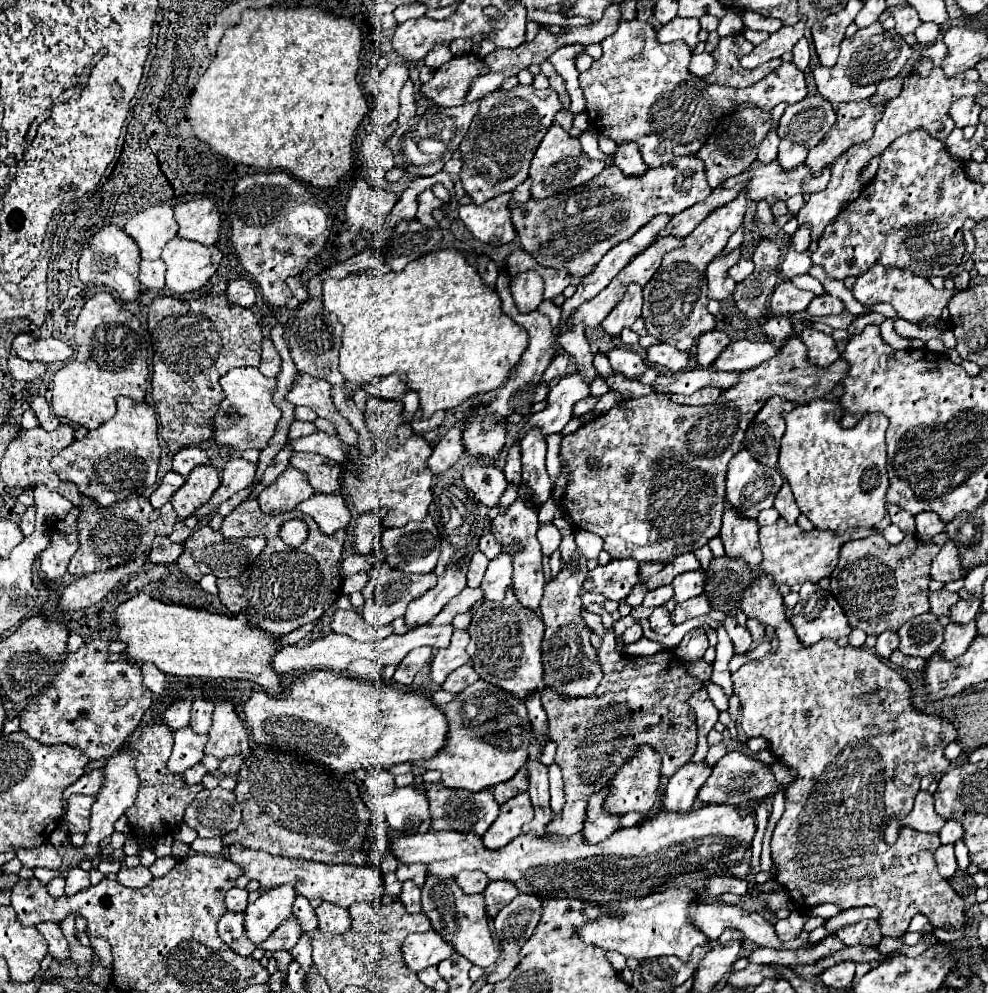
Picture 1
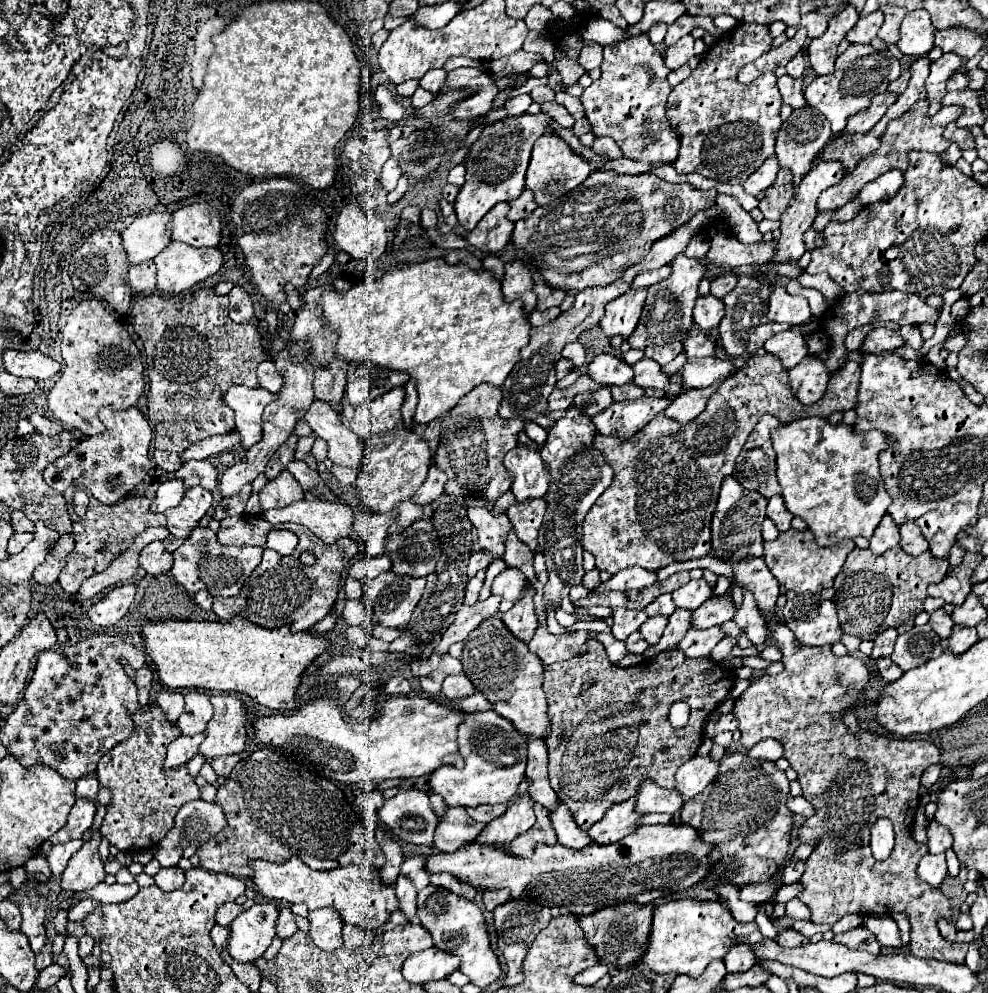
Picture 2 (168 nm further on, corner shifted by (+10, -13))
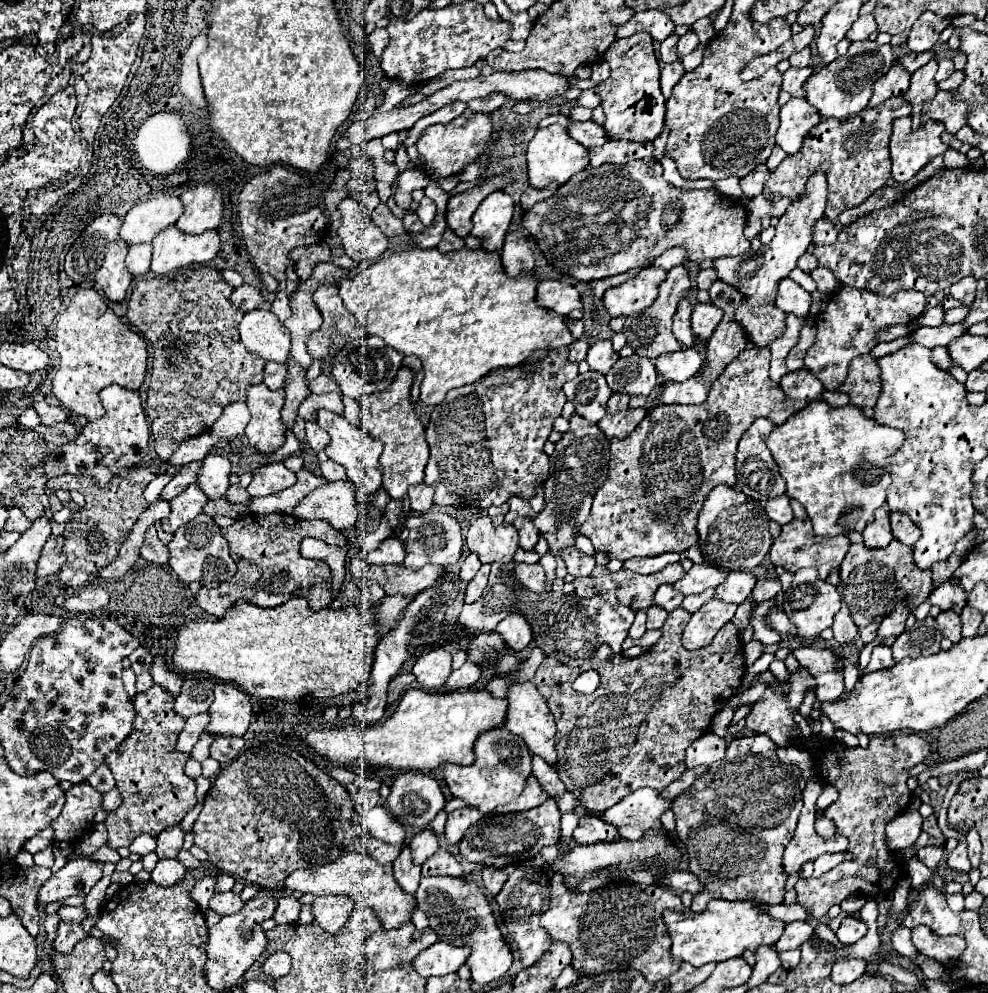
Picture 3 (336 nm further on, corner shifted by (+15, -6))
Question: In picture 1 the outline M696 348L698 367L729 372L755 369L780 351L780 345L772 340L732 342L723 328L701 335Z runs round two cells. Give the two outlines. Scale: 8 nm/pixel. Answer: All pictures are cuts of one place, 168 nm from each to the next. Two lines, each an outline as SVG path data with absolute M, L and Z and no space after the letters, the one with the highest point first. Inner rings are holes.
M718 328L714 331L709 331L701 335L699 342L696 345L696 361L697 365L703 369L712 369L715 359L719 354L732 342L730 337L723 328Z
M736 340L730 342L724 351L719 354L712 369L729 372L749 371L775 357L779 351L780 345L772 342L772 340Z

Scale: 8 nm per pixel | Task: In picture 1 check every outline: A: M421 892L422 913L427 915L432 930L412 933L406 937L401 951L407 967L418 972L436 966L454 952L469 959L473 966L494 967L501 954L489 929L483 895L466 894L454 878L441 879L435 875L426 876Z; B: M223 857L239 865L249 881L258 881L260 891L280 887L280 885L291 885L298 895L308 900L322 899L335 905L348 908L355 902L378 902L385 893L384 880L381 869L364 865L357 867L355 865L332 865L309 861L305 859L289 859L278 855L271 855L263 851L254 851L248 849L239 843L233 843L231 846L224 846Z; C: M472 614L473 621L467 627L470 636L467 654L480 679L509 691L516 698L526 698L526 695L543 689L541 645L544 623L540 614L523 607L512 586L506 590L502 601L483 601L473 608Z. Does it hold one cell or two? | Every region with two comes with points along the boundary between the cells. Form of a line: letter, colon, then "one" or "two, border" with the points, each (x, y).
A: two, border (432, 930), (444, 939), (454, 951)
B: one
C: one

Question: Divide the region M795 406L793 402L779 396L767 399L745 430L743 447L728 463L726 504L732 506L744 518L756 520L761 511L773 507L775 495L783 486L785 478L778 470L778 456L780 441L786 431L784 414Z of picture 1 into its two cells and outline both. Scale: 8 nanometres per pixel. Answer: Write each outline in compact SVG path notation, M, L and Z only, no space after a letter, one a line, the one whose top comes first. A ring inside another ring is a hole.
M779 396L770 397L745 430L744 449L764 466L778 468L780 441L786 431L784 414L796 404Z
M741 447L727 466L726 504L732 506L744 518L756 520L761 511L773 507L775 495L783 486L784 480L778 468L764 466L747 449Z

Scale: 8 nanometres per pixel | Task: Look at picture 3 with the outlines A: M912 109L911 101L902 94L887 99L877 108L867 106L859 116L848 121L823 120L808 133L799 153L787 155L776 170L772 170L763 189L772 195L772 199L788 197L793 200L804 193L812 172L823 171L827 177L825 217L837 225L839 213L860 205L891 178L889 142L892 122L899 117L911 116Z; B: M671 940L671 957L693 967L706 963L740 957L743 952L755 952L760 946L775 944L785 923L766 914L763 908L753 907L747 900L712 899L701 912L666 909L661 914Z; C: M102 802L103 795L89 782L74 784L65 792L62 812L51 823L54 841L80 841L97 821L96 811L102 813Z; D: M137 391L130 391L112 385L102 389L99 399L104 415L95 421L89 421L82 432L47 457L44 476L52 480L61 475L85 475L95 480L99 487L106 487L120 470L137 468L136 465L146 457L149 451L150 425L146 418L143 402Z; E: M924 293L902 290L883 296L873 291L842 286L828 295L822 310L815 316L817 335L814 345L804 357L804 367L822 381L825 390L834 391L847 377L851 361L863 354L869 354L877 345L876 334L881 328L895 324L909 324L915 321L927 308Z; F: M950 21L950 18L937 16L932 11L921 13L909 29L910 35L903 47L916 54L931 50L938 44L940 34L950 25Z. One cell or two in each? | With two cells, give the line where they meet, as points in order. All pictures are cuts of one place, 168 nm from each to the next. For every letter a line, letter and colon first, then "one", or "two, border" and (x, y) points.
A: one
B: one
C: one
D: one
E: one
F: one

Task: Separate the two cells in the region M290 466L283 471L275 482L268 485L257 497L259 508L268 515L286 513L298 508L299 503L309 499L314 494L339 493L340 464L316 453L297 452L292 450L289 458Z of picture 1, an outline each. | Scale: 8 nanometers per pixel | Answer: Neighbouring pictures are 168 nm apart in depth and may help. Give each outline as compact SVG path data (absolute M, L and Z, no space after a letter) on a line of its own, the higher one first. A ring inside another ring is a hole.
M292 450L289 458L290 467L299 469L307 476L314 494L339 493L340 464L316 453Z
M288 466L275 482L257 497L259 508L268 515L286 513L298 508L299 503L314 495L307 476Z

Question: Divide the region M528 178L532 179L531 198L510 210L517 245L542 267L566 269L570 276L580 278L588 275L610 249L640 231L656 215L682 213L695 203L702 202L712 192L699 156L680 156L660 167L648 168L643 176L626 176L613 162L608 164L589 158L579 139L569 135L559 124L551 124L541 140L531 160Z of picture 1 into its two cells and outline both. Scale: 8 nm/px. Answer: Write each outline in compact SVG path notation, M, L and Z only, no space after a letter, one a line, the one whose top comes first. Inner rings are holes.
M551 124L547 134L541 140L533 160L531 160L528 178L532 179L530 195L532 199L541 200L564 191L570 191L587 181L594 179L608 163L588 157L583 151L579 139L569 135L559 124Z
M680 156L671 159L671 162L660 167L648 168L643 176L626 176L611 162L599 172L599 175L584 185L546 199L530 198L523 205L512 208L511 222L516 231L517 245L532 255L539 265L552 269L566 269L570 276L583 278L610 249L640 231L640 228L656 215L673 216L682 213L695 203L702 202L711 192L707 184L705 166L699 156Z

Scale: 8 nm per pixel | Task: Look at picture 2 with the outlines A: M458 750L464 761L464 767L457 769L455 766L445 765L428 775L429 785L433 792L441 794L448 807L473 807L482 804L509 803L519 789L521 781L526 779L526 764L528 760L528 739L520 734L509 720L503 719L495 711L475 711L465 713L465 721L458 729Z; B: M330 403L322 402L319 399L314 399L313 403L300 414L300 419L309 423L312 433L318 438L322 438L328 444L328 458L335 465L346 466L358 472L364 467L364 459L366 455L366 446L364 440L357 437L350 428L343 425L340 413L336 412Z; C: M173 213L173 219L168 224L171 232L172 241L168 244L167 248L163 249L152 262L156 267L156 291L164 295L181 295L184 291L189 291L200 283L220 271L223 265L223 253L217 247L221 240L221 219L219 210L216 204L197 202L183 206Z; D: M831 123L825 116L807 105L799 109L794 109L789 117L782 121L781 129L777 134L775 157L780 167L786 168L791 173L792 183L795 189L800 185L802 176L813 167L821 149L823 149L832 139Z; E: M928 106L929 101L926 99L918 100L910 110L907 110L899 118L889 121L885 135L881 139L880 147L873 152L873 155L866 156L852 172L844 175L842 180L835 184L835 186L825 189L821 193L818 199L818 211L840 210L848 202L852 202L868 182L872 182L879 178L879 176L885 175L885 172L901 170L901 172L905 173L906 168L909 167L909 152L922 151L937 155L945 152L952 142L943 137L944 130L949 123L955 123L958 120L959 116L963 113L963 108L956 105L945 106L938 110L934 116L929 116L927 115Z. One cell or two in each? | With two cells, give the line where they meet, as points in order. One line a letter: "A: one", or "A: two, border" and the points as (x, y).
A: one
B: one
C: two, border (172, 241), (183, 241), (197, 247), (212, 245), (216, 247)
D: one
E: one

